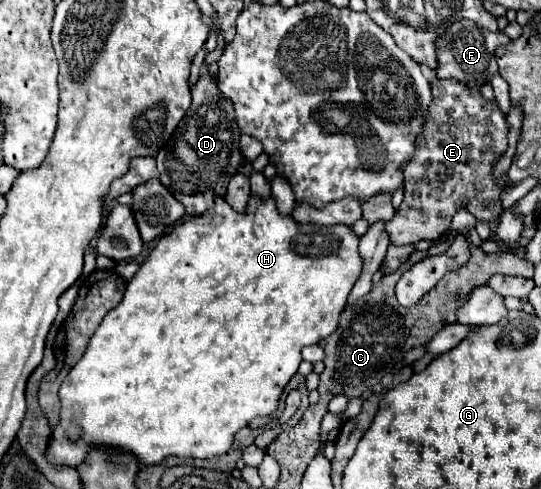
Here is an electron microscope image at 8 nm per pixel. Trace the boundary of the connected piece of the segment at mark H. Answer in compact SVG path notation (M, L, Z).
M251 196L247 204L247 212L235 212L223 198L215 200L215 206L201 216L193 216L187 222L177 224L169 234L161 236L157 246L151 250L147 260L139 266L135 276L127 282L125 296L117 308L113 308L95 330L83 358L69 370L65 380L59 388L61 398L61 420L53 428L47 444L47 462L53 466L69 466L77 468L83 464L87 452L91 448L117 448L129 452L137 458L143 466L153 466L163 462L167 456L181 456L181 458L211 458L225 454L235 434L247 426L257 414L273 414L279 402L279 396L287 382L297 374L301 364L301 348L309 344L317 344L325 336L329 336L337 328L339 314L347 302L351 288L355 286L361 274L361 256L357 252L359 238L351 232L349 226L333 226L323 228L317 224L297 224L291 216L281 216L275 208L273 198L267 202Z

